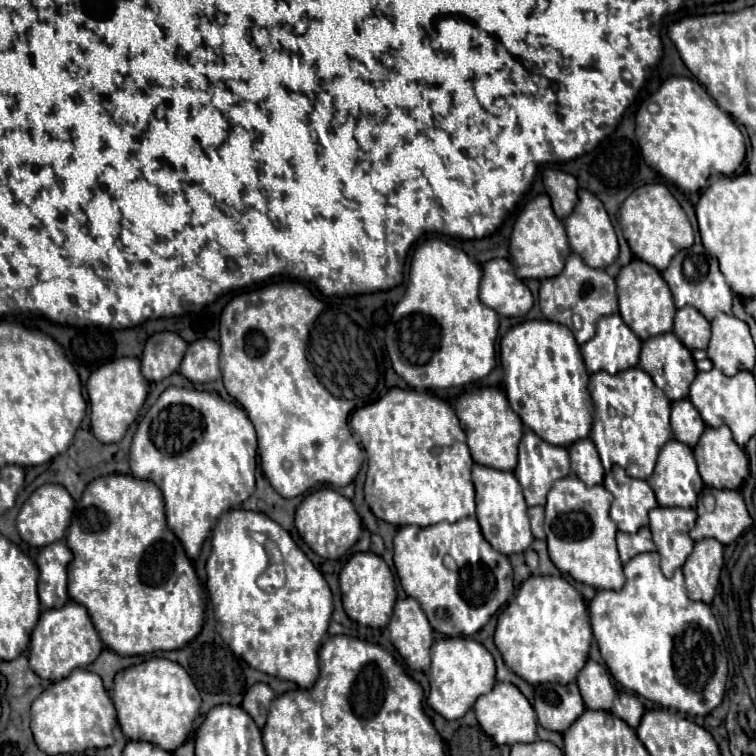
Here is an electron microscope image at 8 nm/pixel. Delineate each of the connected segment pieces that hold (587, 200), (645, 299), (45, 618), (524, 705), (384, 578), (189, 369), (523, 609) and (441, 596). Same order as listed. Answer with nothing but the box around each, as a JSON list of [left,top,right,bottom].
[[564,189,618,269],[616,259,676,341],[30,601,104,681],[474,683,536,745],[340,551,396,629],[180,339,220,383],[494,577,592,685],[393,517,514,637]]

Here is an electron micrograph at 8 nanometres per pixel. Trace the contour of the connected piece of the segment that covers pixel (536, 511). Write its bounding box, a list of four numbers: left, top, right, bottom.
[528,507,544,539]

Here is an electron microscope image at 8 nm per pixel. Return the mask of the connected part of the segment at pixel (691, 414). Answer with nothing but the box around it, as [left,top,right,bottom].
[670,399,706,447]

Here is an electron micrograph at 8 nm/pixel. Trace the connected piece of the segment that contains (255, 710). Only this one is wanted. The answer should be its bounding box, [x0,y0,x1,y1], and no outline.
[242,683,276,729]

